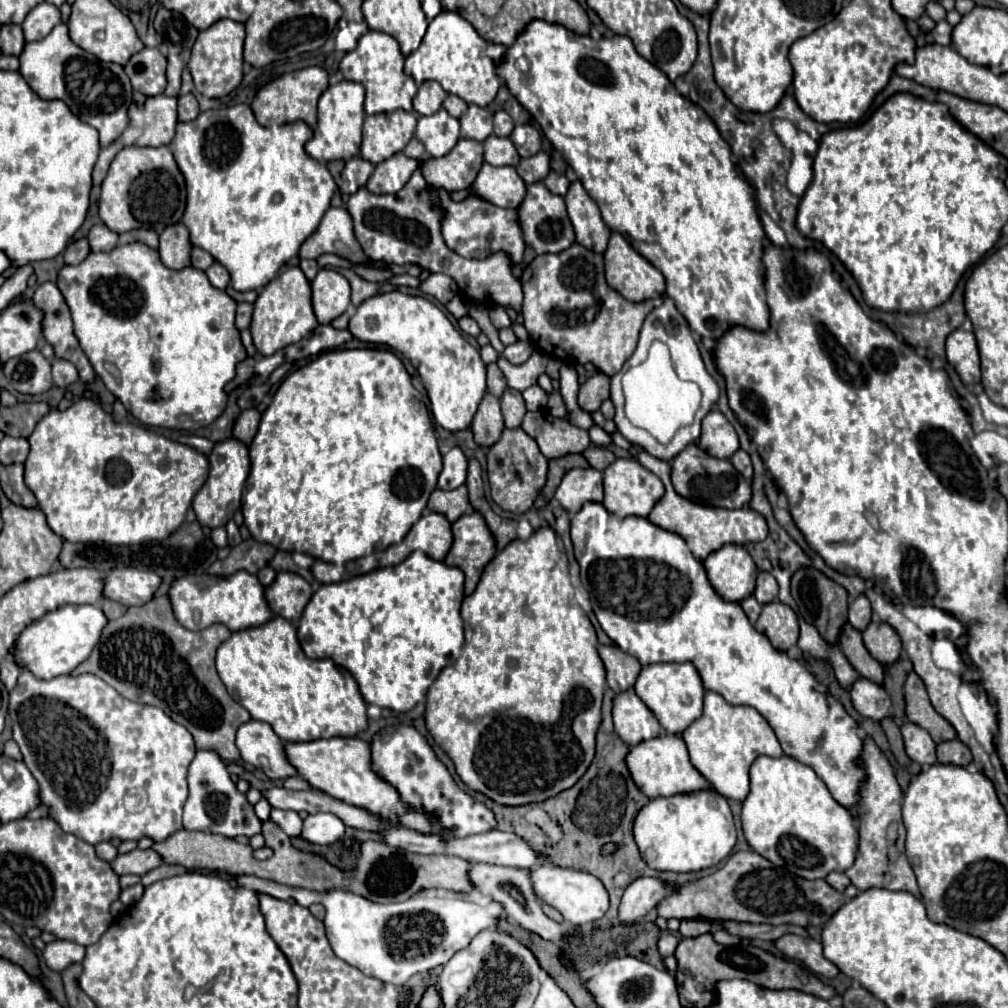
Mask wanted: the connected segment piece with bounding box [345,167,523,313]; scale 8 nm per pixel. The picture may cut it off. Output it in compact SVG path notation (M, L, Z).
M421 167L411 175L411 179L405 183L405 187L395 195L375 195L361 187L357 193L353 193L347 201L347 211L353 217L355 235L363 247L363 251L373 261L385 261L395 265L417 265L429 273L445 273L449 275L457 287L459 295L473 303L485 303L491 299L493 303L501 307L511 307L517 313L523 305L523 291L521 283L511 273L511 261L505 253L489 255L483 261L477 259L465 259L457 253L453 253L439 229L439 221L443 217L443 211L439 205L435 207L435 199L431 193L431 187L423 179Z

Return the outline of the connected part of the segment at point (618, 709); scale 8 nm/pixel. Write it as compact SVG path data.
M633 689L619 693L613 699L613 723L615 733L627 745L639 745L641 741L663 735L663 727L649 707L635 695Z

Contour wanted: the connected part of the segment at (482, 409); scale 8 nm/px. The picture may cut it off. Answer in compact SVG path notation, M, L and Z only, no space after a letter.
M487 393L479 405L479 411L471 423L471 431L475 435L475 443L481 447L491 447L501 437L501 431L505 429L501 405L499 399Z

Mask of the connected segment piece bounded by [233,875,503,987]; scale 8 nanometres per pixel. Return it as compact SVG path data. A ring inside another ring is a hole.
M233 875L237 885L249 887L277 899L293 898L299 905L323 903L327 909L324 918L327 939L335 955L349 965L357 967L369 977L403 987L411 975L445 965L457 951L465 949L471 939L489 927L497 927L503 919L503 907L497 901L479 905L465 897L427 897L415 895L403 903L373 903L361 895L345 891L315 893L304 888L287 887L275 881L259 879L253 875Z

